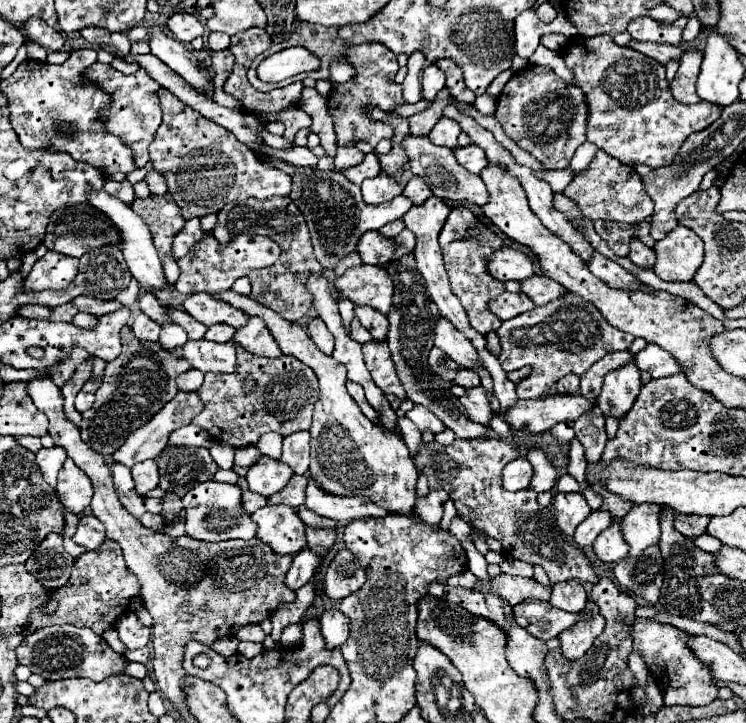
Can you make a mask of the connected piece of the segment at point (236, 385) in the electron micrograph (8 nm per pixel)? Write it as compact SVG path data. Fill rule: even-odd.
M237 347L237 359L239 371L235 375L205 375L205 381L197 391L205 403L205 409L193 419L193 423L203 427L211 437L215 437L215 441L231 443L231 447L255 445L267 431L281 433L283 437L297 431L307 431L311 425L315 401L319 399L315 373L307 365L287 355L269 359L243 351L243 347ZM247 375L257 381L257 389L251 395L243 389L243 381Z

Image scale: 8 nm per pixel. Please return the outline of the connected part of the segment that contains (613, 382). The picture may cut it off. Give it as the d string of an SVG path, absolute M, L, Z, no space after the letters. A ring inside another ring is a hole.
M629 363L619 371L607 373L597 405L607 417L623 419L631 411L635 397L639 395L639 389L641 389L639 369L635 363Z

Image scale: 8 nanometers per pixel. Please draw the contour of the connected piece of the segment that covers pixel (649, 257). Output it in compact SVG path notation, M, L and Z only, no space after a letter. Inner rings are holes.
M635 239L635 243L631 243L631 253L629 253L629 259L637 265L637 267L643 267L643 269L651 269L655 265L655 251L645 247L639 239Z

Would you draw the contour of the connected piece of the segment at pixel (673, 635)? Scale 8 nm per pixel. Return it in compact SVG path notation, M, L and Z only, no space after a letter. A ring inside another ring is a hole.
M635 619L631 635L633 649L643 653L651 677L655 677L665 691L665 705L707 705L717 697L717 687L713 685L711 673L705 671L687 647L687 633L673 625L657 623L655 619Z

